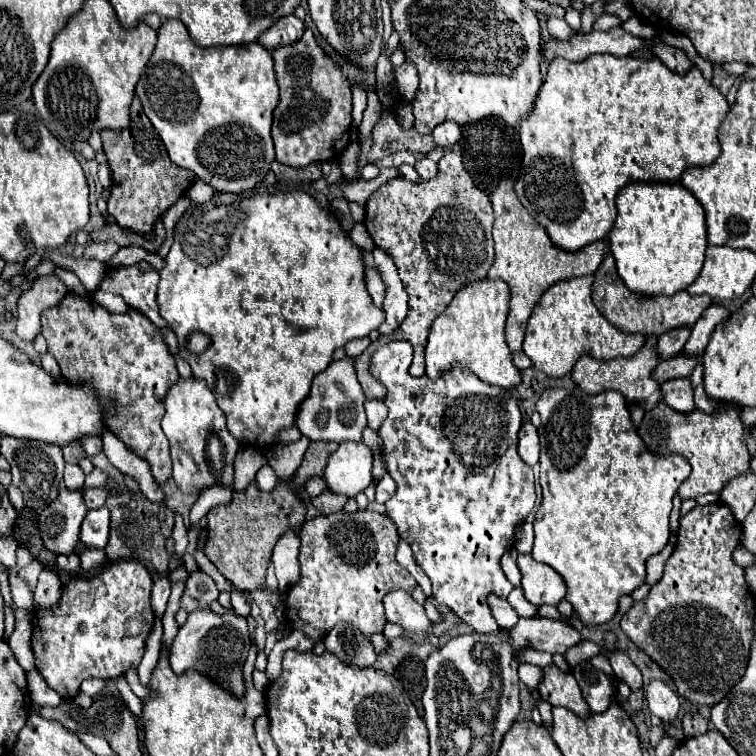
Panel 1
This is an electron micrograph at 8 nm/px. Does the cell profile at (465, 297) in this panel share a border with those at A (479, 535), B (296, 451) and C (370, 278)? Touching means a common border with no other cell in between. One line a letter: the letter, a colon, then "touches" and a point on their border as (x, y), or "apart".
A: touches (472, 373)
B: apart
C: apart

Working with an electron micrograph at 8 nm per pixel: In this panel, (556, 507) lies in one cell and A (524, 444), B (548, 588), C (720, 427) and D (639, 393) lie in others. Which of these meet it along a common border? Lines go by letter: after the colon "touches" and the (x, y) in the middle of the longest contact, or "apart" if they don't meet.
A: touches (538, 445)
B: touches (555, 570)
C: touches (665, 455)
D: touches (604, 391)

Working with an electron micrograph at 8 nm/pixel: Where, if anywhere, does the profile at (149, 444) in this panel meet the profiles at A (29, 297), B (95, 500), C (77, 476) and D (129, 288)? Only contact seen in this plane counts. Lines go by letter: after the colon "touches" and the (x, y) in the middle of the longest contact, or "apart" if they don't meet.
A: touches (48, 308)
B: apart
C: apart
D: touches (145, 316)

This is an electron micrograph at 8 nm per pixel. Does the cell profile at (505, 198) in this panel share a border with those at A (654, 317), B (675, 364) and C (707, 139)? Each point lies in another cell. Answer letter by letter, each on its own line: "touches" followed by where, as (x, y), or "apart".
A: touches (600, 264)
B: apart
C: touches (544, 228)

